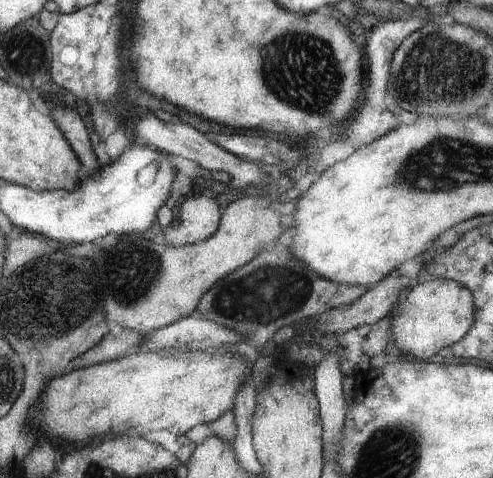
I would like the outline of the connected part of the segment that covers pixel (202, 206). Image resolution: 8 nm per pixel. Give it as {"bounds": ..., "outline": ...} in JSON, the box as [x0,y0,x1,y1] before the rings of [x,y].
{"bounds":[164,194,222,246],"outline":[[[202,194],[185,196],[177,210],[179,213],[178,224],[170,224],[165,228],[164,243],[170,241],[174,245],[182,246],[204,240],[216,232],[222,217],[220,206],[216,203],[216,199]]]}

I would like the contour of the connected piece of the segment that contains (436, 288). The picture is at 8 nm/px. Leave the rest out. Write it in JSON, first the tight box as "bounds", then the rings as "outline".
{"bounds":[391,277,476,360],"outline":[[[434,277],[414,284],[404,294],[397,313],[391,314],[393,338],[401,350],[402,356],[408,359],[426,360],[445,346],[452,346],[473,328],[476,317],[476,303],[473,291],[462,283],[452,279]]]}

